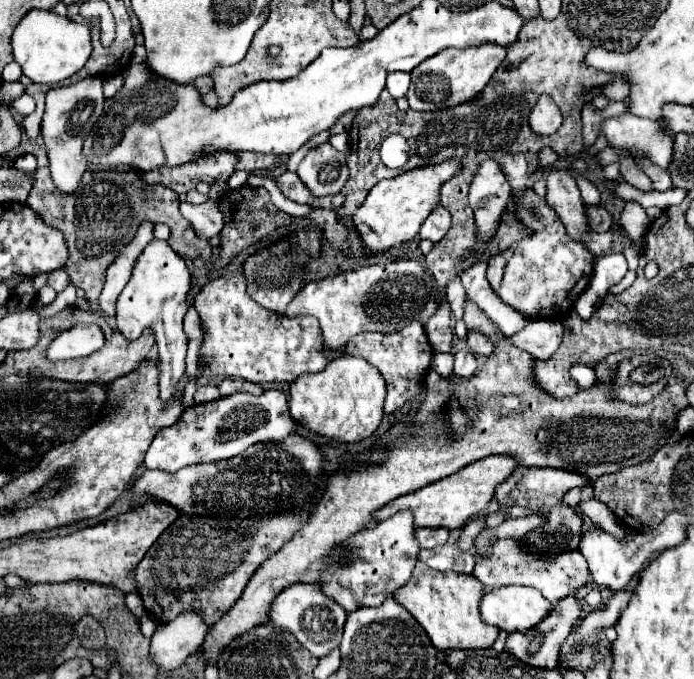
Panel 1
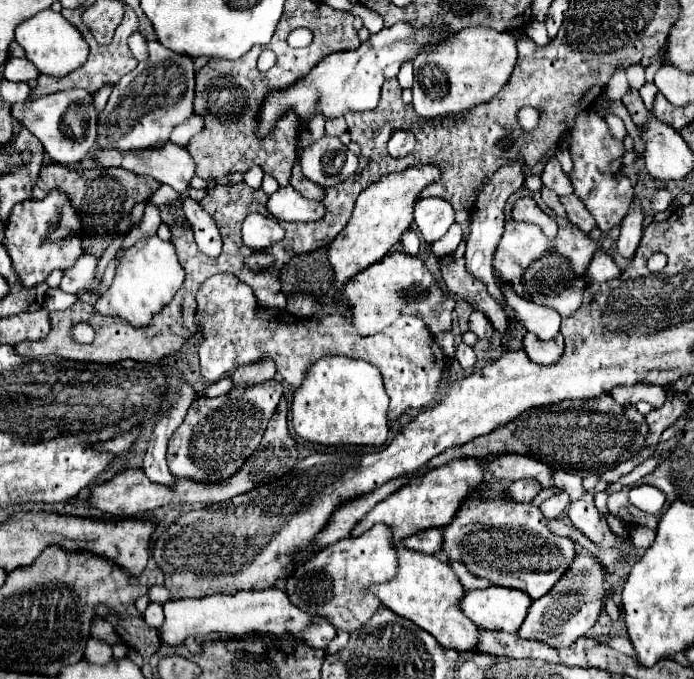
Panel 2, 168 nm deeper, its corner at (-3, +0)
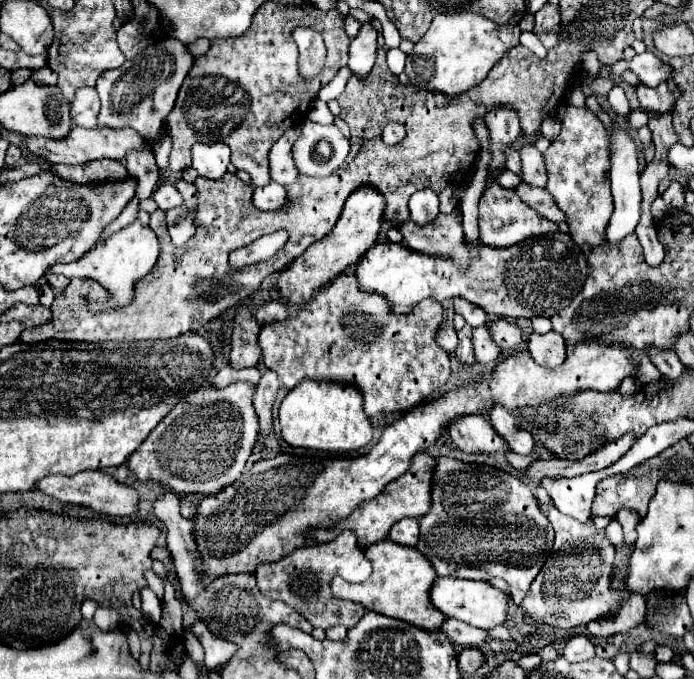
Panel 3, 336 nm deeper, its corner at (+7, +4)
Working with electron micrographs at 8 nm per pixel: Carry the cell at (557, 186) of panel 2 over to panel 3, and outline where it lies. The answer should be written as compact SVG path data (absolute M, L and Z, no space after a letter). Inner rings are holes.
M524 145L520 149L520 159L522 159L522 181L532 187L544 187L546 169L542 153L534 145Z

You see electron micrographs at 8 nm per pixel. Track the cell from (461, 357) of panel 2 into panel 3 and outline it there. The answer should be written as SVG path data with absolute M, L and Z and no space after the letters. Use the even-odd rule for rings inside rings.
M442 323L436 331L436 343L446 351L446 353L454 353L456 345L458 345L458 337L456 337L456 329L452 325Z

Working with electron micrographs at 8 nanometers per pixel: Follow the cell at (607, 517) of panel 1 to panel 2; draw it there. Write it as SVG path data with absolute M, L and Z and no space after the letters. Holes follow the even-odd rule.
M554 470L553 477L555 486L558 487L560 491L568 493L572 501L584 497L586 489L582 487L582 478L578 477L578 475L570 475L569 473L564 473L564 471Z

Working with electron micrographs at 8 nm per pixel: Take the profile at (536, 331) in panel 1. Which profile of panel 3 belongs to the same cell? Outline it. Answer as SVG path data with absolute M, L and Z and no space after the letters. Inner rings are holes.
M550 331L546 335L538 335L538 333L532 333L530 339L528 339L528 351L532 355L532 359L542 365L542 367L558 367L564 363L566 359L566 345L564 345L564 339Z

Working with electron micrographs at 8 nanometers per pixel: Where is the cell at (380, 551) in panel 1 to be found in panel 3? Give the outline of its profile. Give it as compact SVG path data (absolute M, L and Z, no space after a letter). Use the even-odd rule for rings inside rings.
M342 531L336 539L328 543L314 543L300 549L294 549L286 557L274 563L260 563L256 565L256 581L260 591L268 599L280 599L292 609L296 609L304 619L312 623L312 627L330 629L334 625L344 625L352 629L364 615L364 607L360 603L344 601L332 595L330 581L332 577L340 575L348 581L364 581L372 573L370 561L364 557L362 549L356 545L356 535Z

